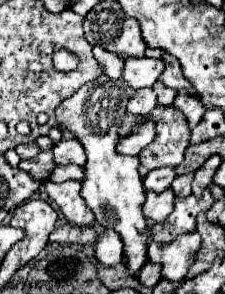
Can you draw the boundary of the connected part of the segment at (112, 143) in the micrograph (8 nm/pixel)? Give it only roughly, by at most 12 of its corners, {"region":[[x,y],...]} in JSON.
{"region":[[101,75],[55,111],[87,151],[81,197],[137,277],[149,227],[139,157],[117,155],[129,95]]}

